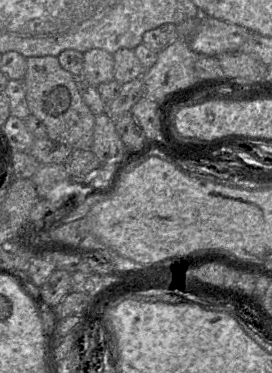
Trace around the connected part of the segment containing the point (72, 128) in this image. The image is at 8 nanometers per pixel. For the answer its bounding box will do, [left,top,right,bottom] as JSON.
[22,56,95,150]

